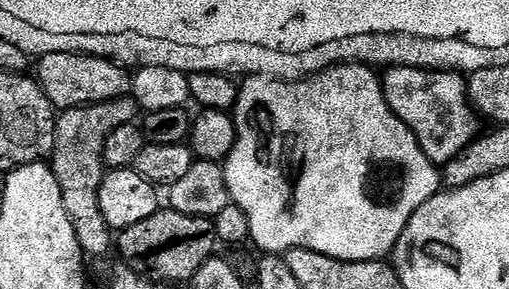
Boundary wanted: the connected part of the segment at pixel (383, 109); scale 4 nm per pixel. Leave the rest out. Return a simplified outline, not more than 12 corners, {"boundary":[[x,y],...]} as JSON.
{"boundary":[[346,62],[245,77],[254,246],[379,262],[441,171]]}

